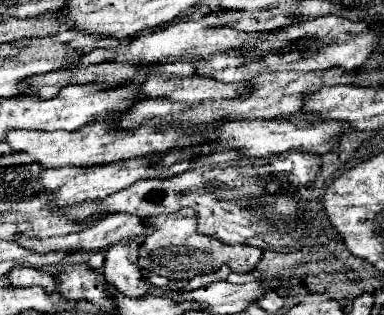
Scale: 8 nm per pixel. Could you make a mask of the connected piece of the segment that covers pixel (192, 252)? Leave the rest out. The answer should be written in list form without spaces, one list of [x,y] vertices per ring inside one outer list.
[[[181,208],[179,212],[165,214],[165,216],[151,216],[145,220],[147,226],[151,226],[151,234],[145,236],[145,240],[139,246],[139,260],[137,266],[165,276],[169,280],[191,280],[193,276],[207,274],[219,270],[219,266],[229,264],[231,270],[253,270],[255,264],[259,262],[263,250],[255,246],[245,246],[245,244],[235,244],[227,246],[215,238],[201,236],[197,232],[197,222],[195,222],[195,212]]]

